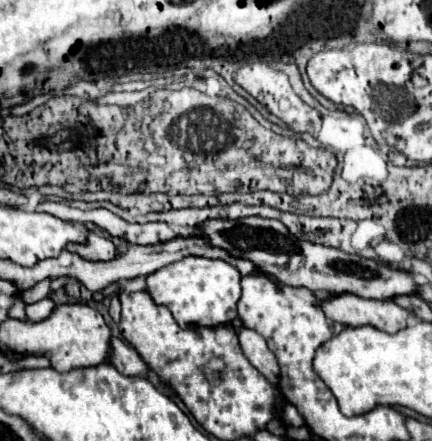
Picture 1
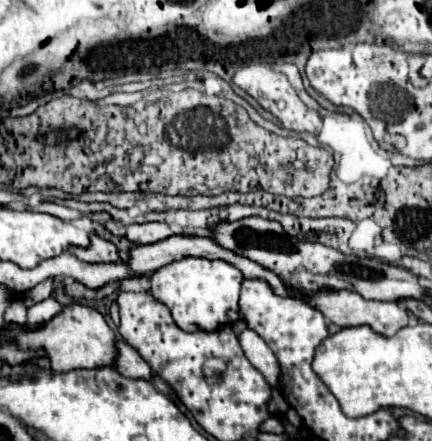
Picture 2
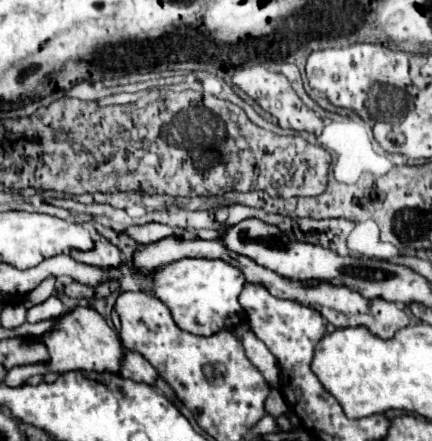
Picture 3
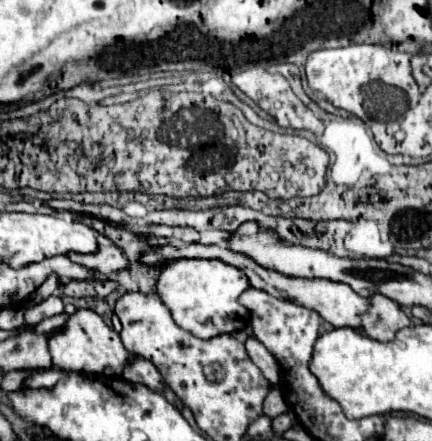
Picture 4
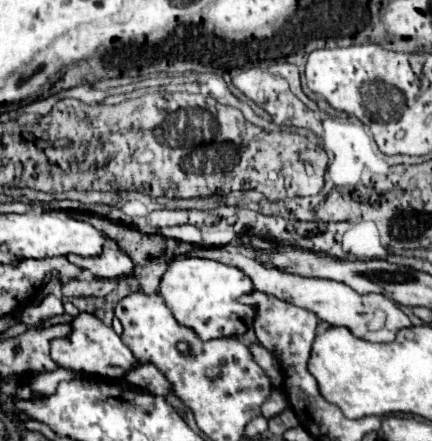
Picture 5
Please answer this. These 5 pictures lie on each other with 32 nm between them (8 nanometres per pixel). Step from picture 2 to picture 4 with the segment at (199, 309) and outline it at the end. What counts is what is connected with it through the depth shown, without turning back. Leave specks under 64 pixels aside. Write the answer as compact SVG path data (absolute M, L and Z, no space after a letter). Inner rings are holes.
M180 258L166 264L158 278L156 294L170 308L176 324L194 336L208 340L218 334L232 334L250 324L250 312L238 302L238 296L250 288L248 278L238 268L220 260Z

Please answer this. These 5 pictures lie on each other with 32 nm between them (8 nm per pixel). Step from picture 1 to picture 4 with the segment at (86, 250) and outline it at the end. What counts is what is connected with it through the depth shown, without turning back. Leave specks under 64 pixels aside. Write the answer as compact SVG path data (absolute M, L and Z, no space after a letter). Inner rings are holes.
M102 240L102 244L100 244L96 254L76 254L76 252L70 252L68 258L72 262L76 262L76 264L84 264L88 270L98 272L102 276L118 274L118 272L122 272L122 270L126 270L130 266L128 258L110 240Z

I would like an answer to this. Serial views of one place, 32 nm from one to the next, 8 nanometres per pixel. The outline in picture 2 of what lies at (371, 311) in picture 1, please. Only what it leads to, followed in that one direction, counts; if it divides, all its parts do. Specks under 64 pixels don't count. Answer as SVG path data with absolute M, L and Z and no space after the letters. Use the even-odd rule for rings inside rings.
M320 288L320 292L308 292L312 296L312 306L320 308L324 316L336 326L370 326L374 332L382 336L394 336L400 328L408 326L408 312L398 302L380 302L380 300L364 300L356 296L356 292L332 292L332 288Z

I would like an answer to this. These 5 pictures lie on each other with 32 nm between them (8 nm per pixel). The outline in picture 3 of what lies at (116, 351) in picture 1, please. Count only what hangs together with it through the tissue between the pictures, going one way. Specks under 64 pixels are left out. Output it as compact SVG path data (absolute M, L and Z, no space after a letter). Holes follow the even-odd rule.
M126 350L126 356L124 356L124 362L122 362L120 376L128 378L128 380L144 382L148 386L154 386L156 380L158 380L158 372L154 370L154 366L148 360L144 360L140 354L128 352L128 350Z

